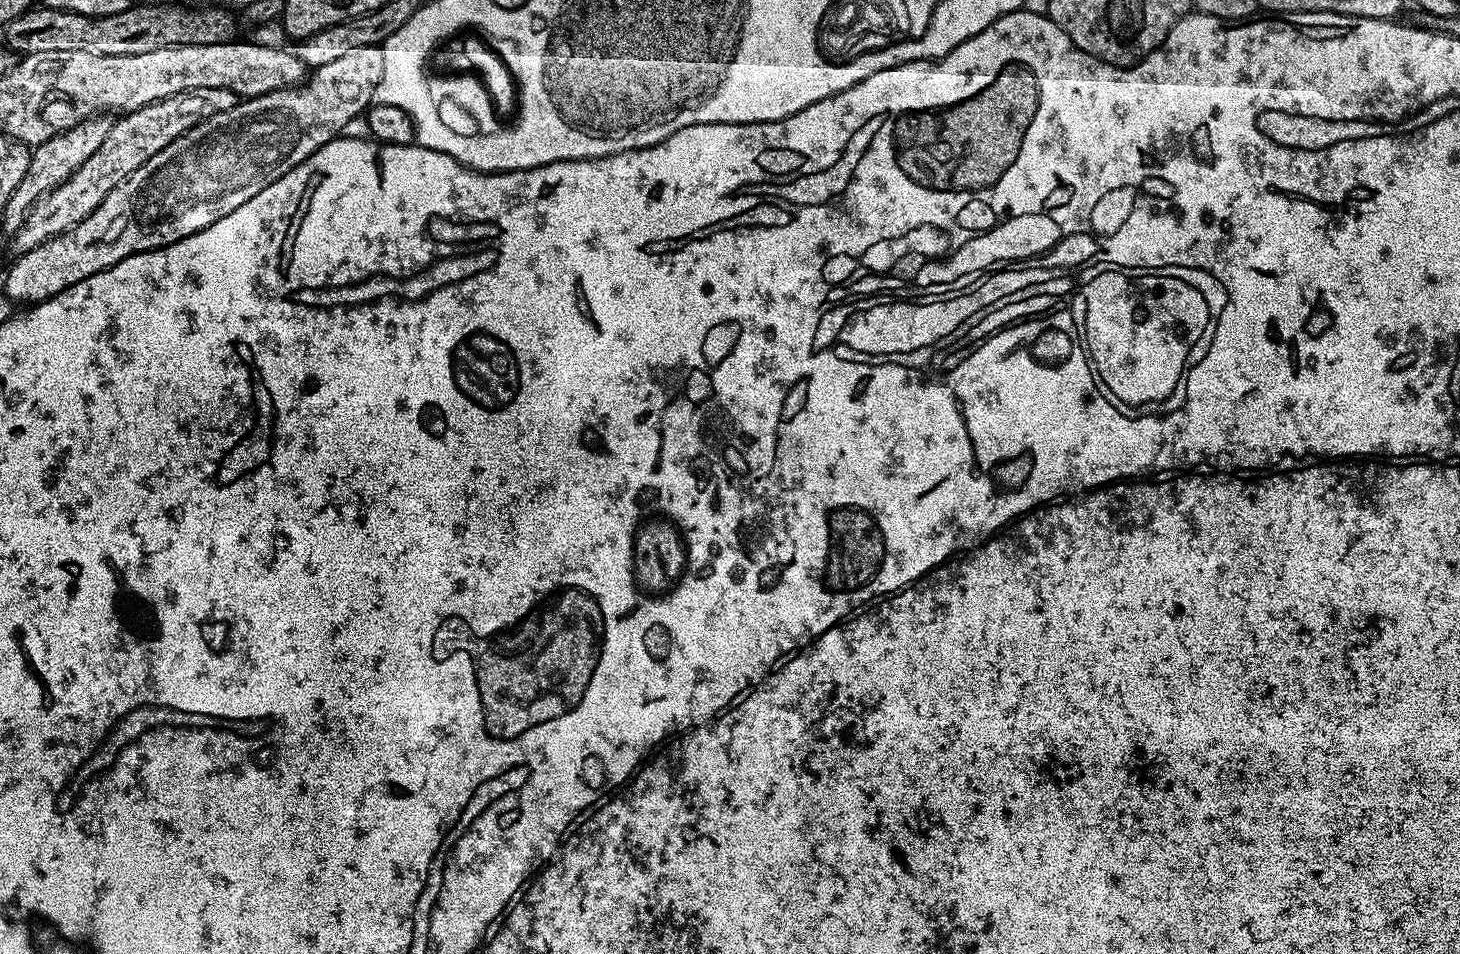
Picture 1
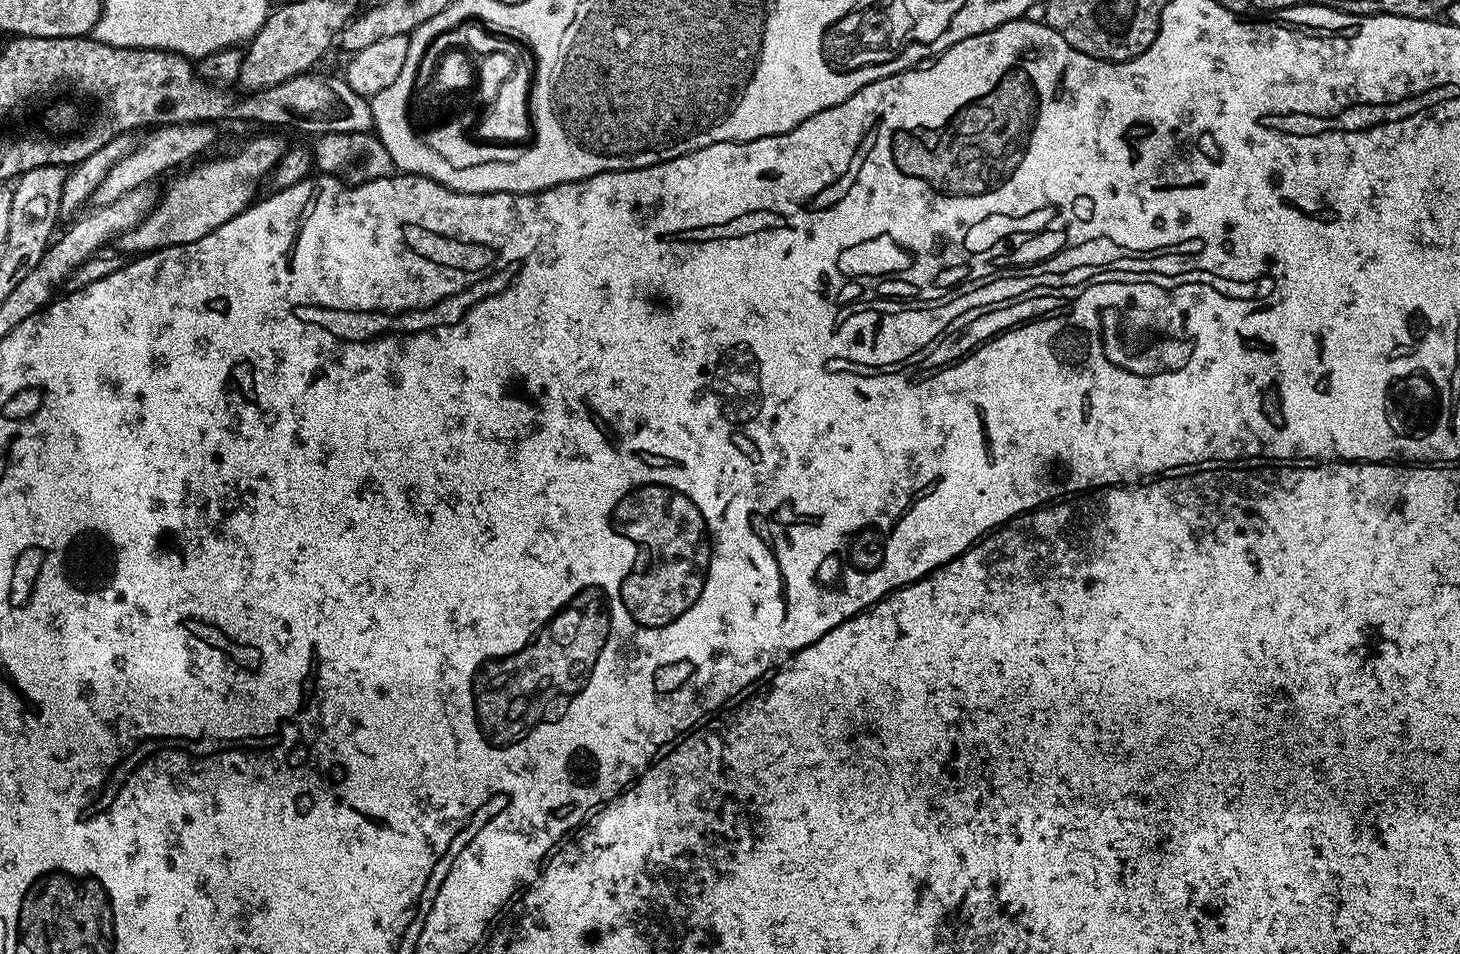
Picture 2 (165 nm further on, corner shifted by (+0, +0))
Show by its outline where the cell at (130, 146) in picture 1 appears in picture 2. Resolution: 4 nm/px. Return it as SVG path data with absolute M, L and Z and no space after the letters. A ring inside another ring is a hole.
M193 122L191 124L162 124L153 127L144 141L137 143L131 152L127 152L116 165L102 178L98 190L92 195L91 203L99 206L118 202L122 194L135 188L142 188L153 183L155 176L168 172L171 168L179 169L197 158L203 157L208 147L216 140L217 125L212 122ZM152 132L152 133L151 133ZM201 155L201 156L200 156ZM195 156L200 156L196 157ZM193 159L193 160L192 160ZM187 160L192 160L188 161ZM185 163L185 164L184 164ZM179 164L184 164L180 165Z

